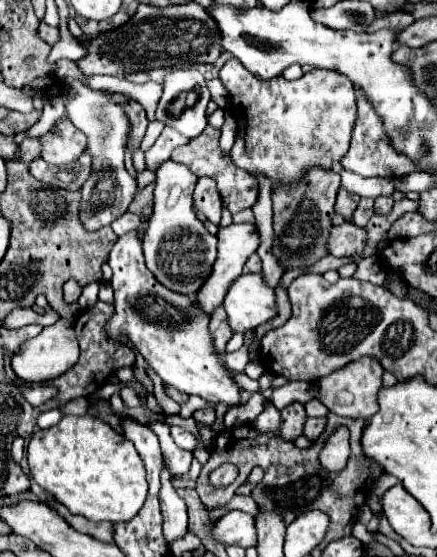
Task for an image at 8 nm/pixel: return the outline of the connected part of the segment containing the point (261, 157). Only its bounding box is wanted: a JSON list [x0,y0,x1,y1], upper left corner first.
[219,58,357,184]

